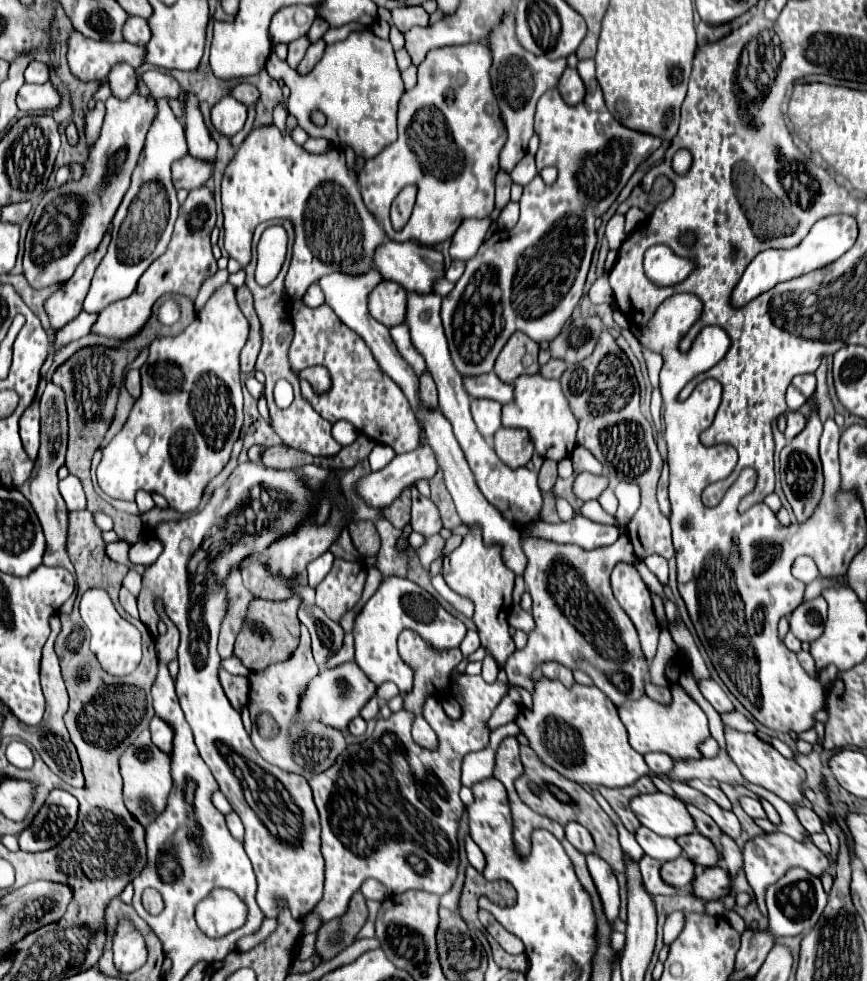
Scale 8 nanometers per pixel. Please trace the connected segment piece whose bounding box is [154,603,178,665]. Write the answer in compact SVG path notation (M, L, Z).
M158 603L158 611L160 611L160 615L162 615L162 621L166 623L166 627L168 627L168 631L166 631L166 635L160 635L160 637L156 637L154 639L154 643L156 643L156 651L158 651L158 659L162 661L162 663L170 663L174 657L176 657L176 649L178 649L178 629L174 627L174 623L170 621L170 619L166 619L166 615L164 615L164 611L162 611L162 605Z

